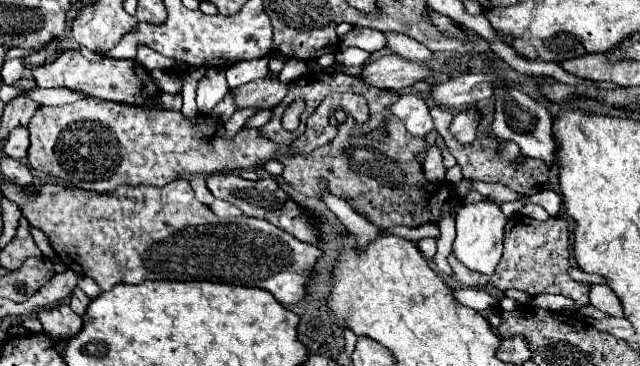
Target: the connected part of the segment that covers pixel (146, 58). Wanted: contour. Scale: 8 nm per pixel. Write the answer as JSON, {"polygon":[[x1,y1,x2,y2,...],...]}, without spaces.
{"polygon":[[148,46,138,48,138,60,146,70,156,70,156,68,158,70,170,70,170,68,174,68,174,60,150,50]]}

